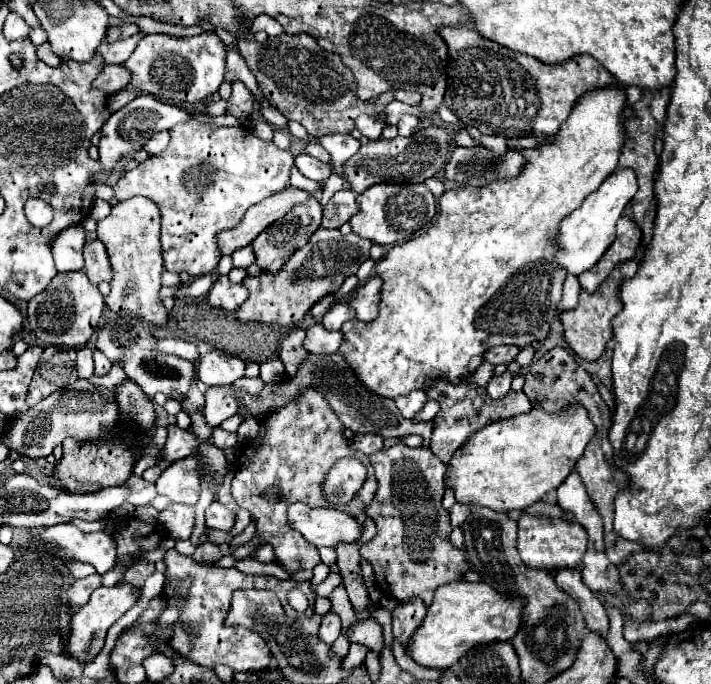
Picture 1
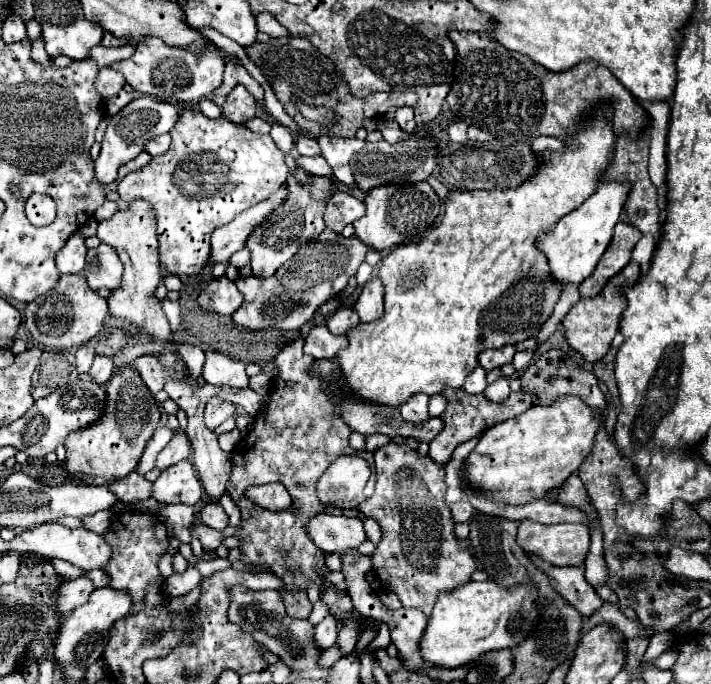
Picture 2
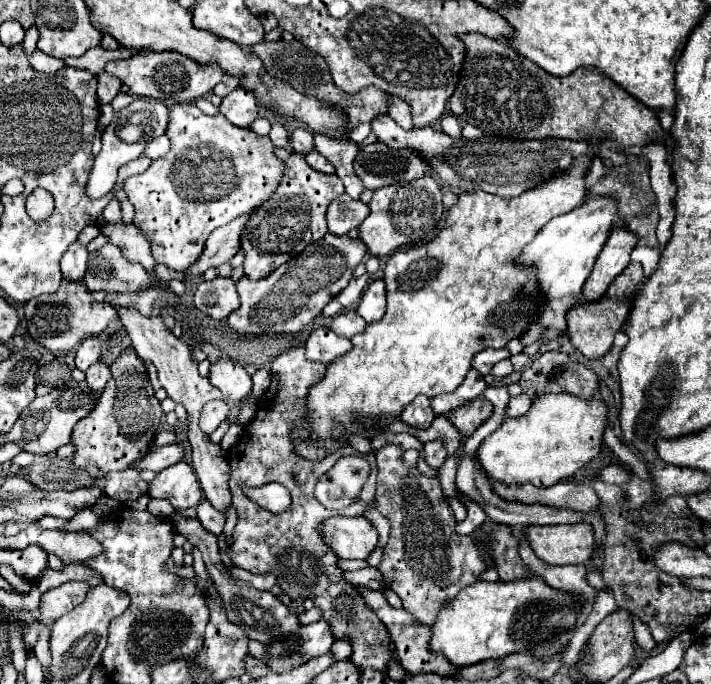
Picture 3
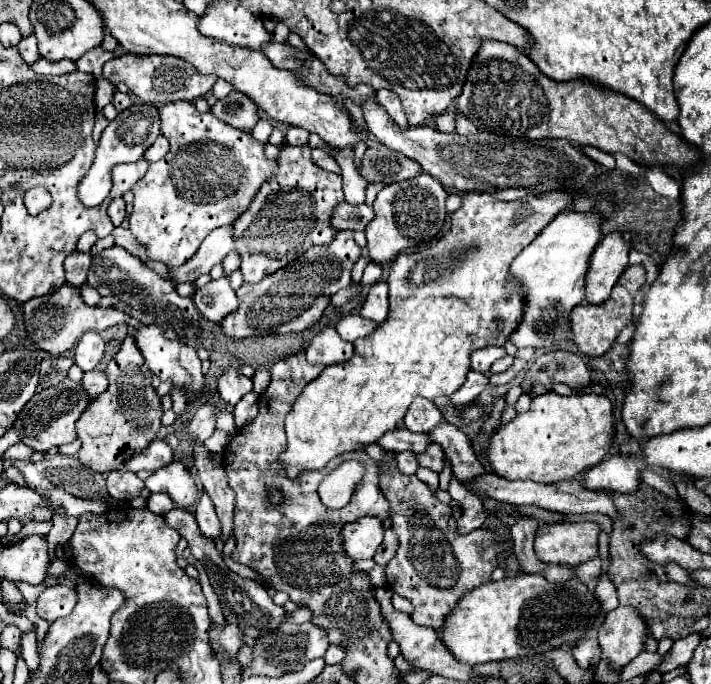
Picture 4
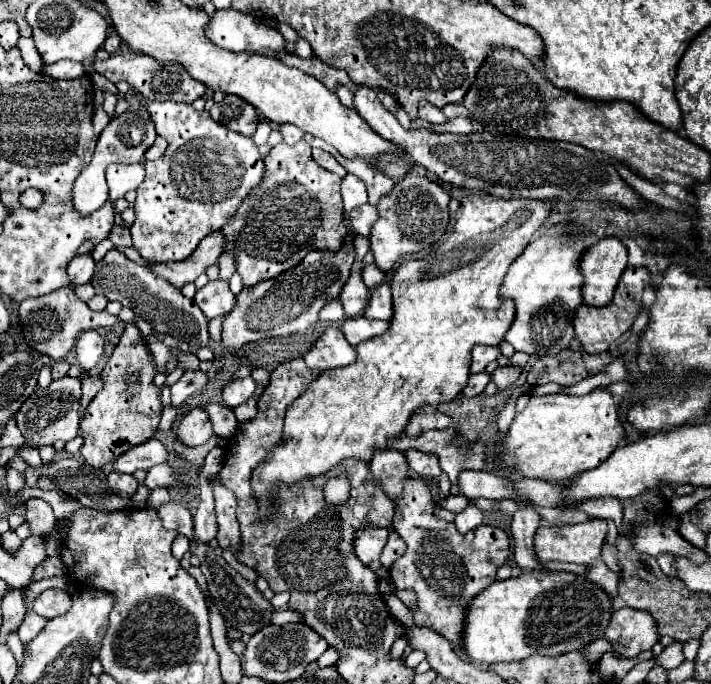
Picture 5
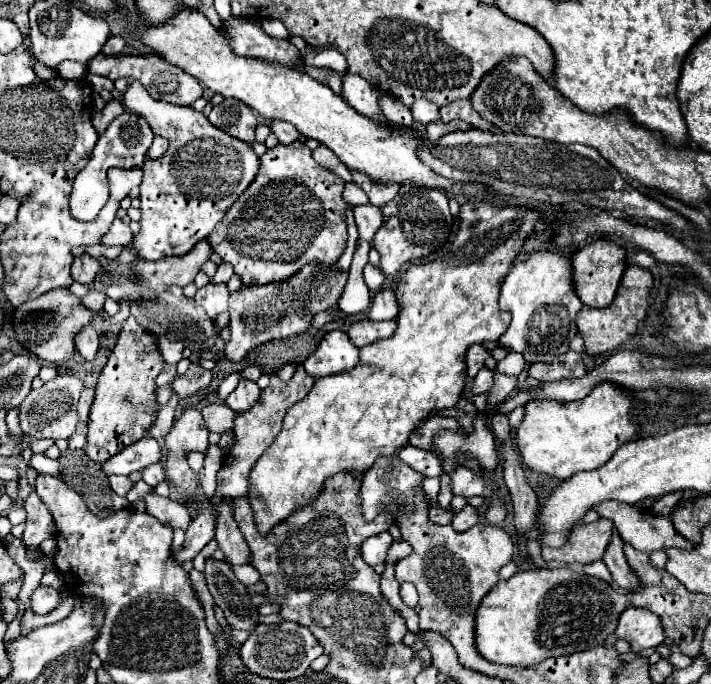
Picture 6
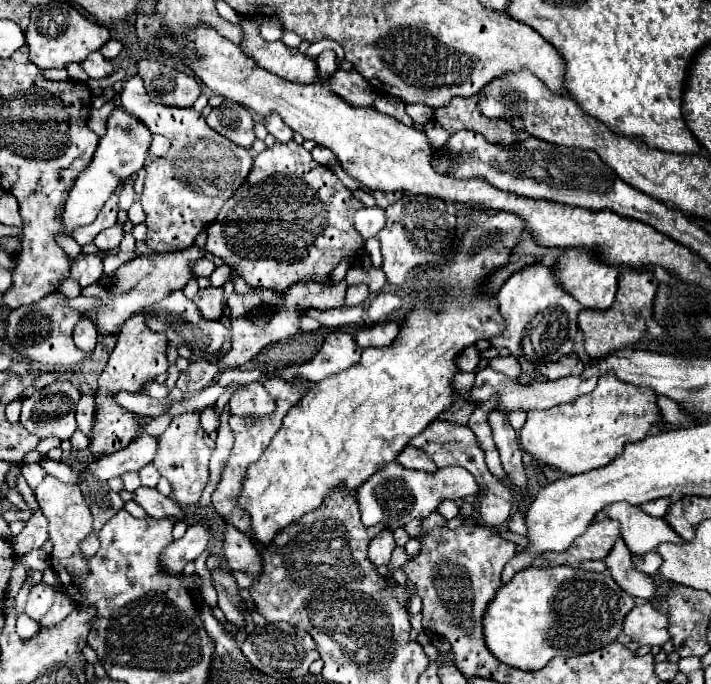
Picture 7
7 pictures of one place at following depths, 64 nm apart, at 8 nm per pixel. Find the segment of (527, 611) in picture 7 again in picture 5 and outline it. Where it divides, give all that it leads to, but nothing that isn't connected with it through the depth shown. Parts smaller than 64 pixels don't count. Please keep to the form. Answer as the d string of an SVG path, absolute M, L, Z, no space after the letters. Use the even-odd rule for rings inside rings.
M526 570L516 578L490 584L476 596L464 626L464 652L472 662L496 664L582 650L604 636L614 610L614 598L584 576Z

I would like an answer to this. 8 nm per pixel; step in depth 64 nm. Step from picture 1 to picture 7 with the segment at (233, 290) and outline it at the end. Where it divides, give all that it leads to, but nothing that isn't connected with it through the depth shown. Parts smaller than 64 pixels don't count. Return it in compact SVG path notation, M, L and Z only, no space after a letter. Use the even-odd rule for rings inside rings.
M204 288L194 296L194 304L204 320L220 320L222 316L222 288Z

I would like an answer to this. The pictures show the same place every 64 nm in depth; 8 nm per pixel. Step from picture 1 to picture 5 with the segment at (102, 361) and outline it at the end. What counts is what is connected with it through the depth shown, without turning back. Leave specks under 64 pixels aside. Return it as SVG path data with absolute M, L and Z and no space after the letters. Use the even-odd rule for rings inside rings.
M82 378L82 398L80 398L80 406L82 412L86 410L86 406L92 402L92 398L98 394L98 390L102 388L102 380L100 378Z

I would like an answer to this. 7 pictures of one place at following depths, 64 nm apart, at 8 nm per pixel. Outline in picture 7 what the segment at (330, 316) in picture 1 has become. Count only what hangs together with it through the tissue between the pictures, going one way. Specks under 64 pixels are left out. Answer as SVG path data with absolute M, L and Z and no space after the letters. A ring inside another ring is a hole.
M384 322L384 324L376 324L372 328L358 330L354 334L354 338L360 344L360 348L388 348L396 340L398 332L400 332L398 324Z

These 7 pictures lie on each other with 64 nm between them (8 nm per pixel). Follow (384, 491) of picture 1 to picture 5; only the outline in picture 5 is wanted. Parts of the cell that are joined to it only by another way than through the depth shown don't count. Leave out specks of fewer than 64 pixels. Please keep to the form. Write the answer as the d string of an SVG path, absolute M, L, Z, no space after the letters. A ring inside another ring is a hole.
M408 480L404 486L404 496L396 502L394 530L406 540L408 550L390 568L392 584L398 590L412 588L416 592L416 626L436 630L448 638L454 650L464 658L462 642L468 604L492 582L496 582L496 570L508 562L508 534L502 528L490 524L482 524L468 534L460 534L452 522L444 522L434 516L430 490L422 480Z

